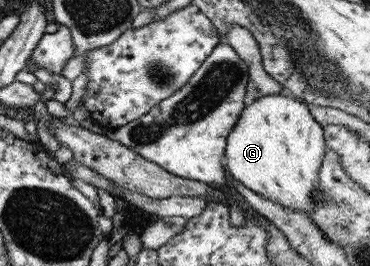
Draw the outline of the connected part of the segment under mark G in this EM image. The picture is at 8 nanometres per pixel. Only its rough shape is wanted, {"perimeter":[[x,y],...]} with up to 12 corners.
{"perimeter":[[292,96],[244,105],[228,175],[308,217],[322,128]]}

